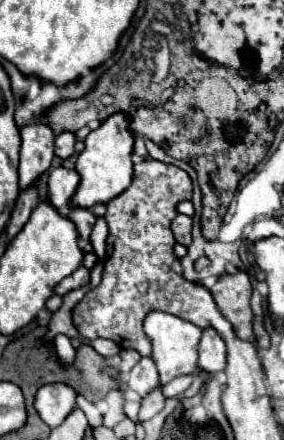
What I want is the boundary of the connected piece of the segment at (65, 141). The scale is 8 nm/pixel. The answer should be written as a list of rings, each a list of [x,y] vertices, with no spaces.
[[[65,131],[65,133],[59,133],[55,137],[55,155],[61,157],[61,159],[67,159],[69,155],[73,155],[73,147],[75,147],[75,133],[71,131]]]

